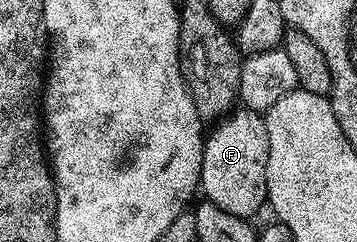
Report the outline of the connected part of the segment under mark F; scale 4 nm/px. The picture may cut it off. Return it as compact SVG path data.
M246 108L236 109L227 118L220 121L210 131L203 147L203 177L201 190L206 201L217 204L217 208L225 208L225 212L233 212L233 216L254 219L259 209L264 209L267 202L267 161L269 160L269 132L263 123L264 115Z

